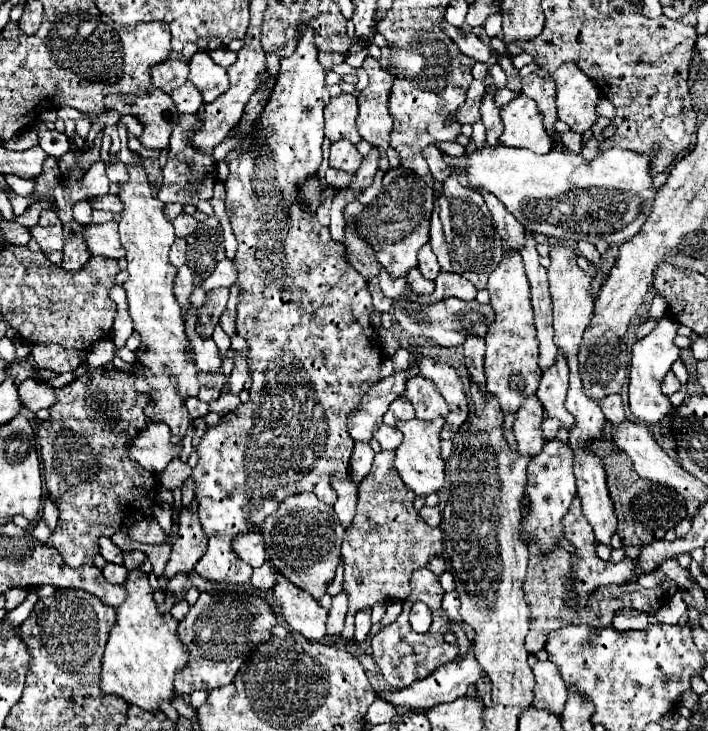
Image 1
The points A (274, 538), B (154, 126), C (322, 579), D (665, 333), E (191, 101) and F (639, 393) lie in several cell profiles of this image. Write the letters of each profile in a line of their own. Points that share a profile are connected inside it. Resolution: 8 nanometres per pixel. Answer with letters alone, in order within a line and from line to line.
A C
B
D F
E

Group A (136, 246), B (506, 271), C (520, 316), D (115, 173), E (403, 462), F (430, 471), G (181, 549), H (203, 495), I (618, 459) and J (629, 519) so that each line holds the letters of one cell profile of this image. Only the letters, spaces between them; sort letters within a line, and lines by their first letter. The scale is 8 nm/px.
A
B C
D
E F
G
H
I J

